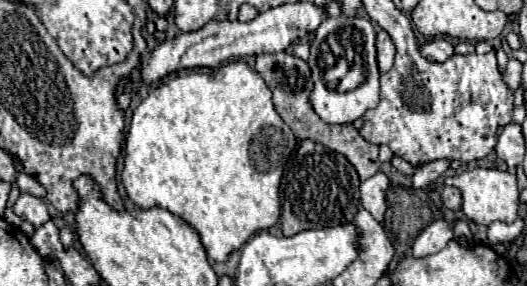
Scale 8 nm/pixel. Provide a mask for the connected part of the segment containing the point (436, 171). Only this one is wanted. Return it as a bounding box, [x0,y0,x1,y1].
[412,160,449,189]

